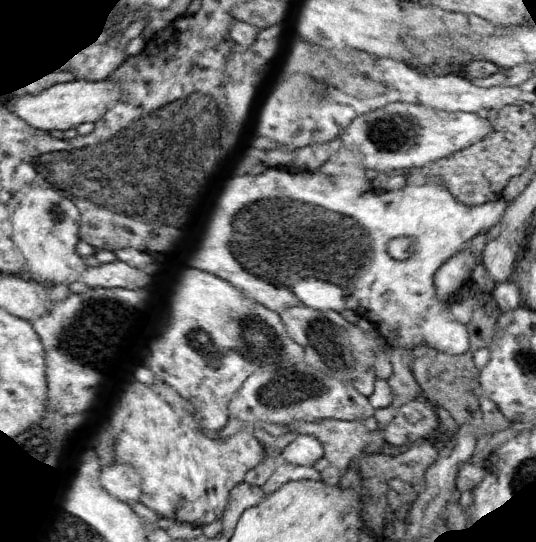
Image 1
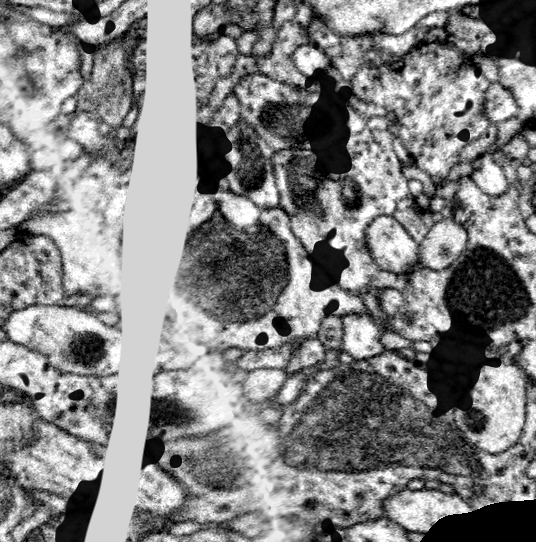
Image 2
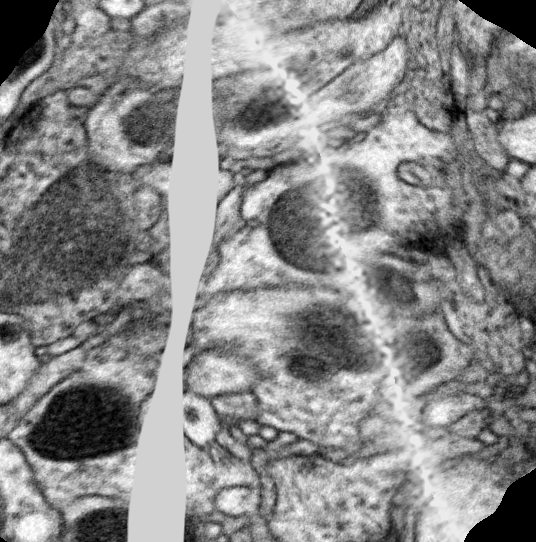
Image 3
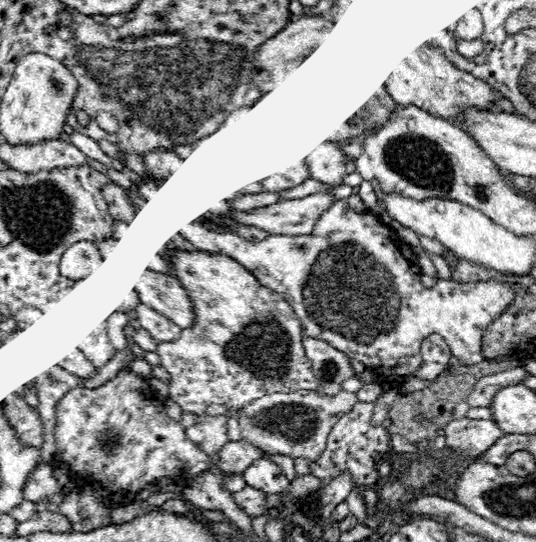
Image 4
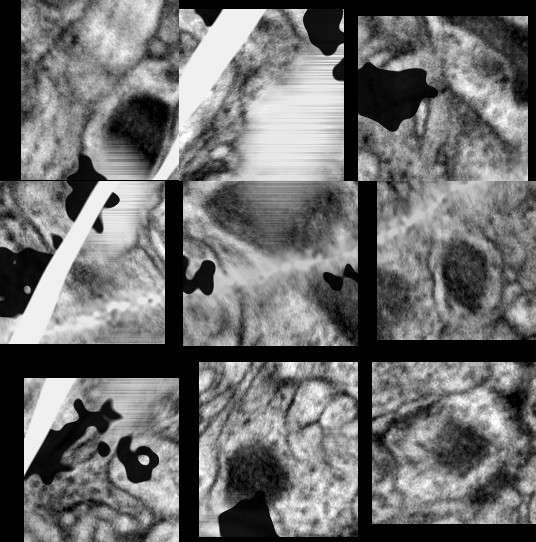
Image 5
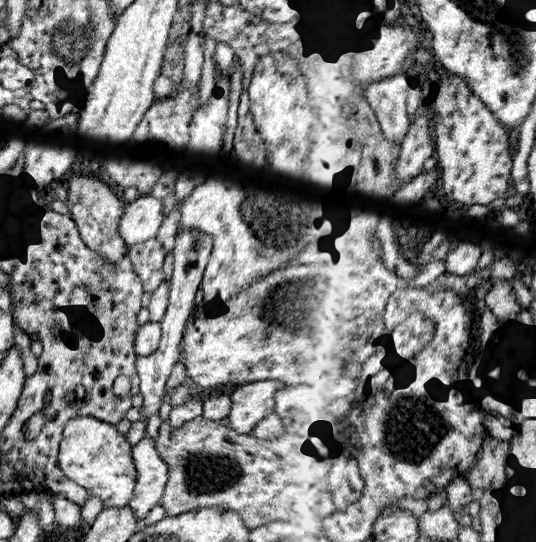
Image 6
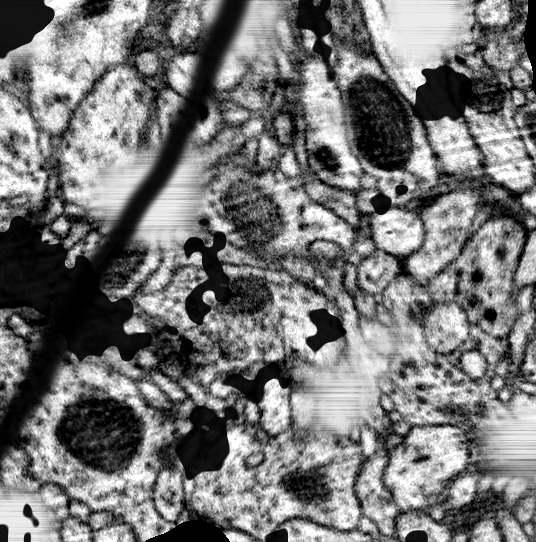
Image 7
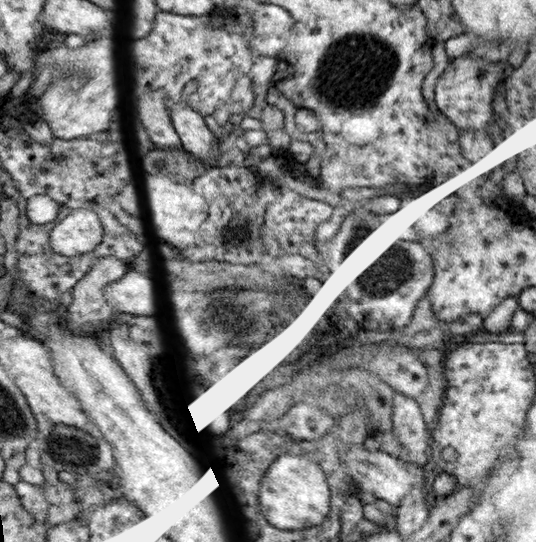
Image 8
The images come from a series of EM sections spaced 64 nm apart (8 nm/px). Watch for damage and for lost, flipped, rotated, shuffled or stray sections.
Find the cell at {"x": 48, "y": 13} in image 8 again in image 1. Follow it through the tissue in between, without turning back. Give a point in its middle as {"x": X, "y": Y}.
{"x": 26, "y": 298}

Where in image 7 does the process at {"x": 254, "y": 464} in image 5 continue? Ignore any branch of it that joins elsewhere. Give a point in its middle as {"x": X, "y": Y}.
{"x": 315, "y": 482}

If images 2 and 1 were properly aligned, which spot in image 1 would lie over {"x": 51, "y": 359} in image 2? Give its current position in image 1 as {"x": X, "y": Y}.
{"x": 418, "y": 112}

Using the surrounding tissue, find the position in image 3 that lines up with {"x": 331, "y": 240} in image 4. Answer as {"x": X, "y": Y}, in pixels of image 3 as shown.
{"x": 264, "y": 211}

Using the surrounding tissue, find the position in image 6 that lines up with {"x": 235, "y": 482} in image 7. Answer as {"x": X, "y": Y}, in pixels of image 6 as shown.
{"x": 280, "y": 478}

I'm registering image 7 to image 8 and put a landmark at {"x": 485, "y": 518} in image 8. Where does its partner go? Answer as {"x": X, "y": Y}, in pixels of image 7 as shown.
{"x": 112, "y": 20}

